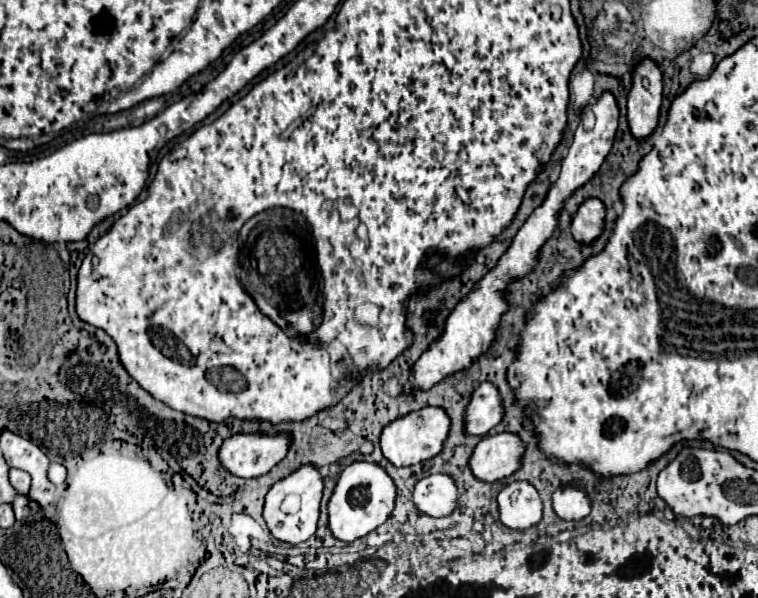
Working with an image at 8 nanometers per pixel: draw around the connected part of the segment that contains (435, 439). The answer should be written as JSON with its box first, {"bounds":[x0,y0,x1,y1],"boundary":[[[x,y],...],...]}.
{"bounds":[381,408,451,466],"boundary":[[[423,408],[407,414],[405,418],[389,424],[381,434],[381,450],[383,456],[395,466],[411,466],[417,462],[425,462],[435,458],[439,450],[443,450],[443,442],[447,440],[447,430],[451,428],[449,414],[439,408]]]}

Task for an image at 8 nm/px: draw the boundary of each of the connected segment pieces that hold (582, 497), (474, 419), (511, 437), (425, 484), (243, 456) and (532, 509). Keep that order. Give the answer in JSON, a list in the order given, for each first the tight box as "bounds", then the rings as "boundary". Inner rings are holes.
[{"bounds":[553,486,591,520],"boundary":[[[577,486],[557,488],[553,492],[553,508],[557,516],[563,520],[581,520],[589,514],[591,500],[583,488]]]},{"bounds":[465,382,505,434],"boundary":[[[491,382],[479,384],[479,388],[473,392],[471,402],[465,410],[467,416],[467,434],[489,434],[491,428],[495,428],[505,418],[503,400],[499,396],[499,390]]]},{"bounds":[471,432,525,482],"boundary":[[[503,432],[483,438],[471,458],[471,470],[475,478],[485,482],[497,482],[521,468],[525,456],[525,442],[515,432]]]},{"bounds":[413,474,459,516],"boundary":[[[431,474],[415,484],[413,502],[429,516],[449,516],[459,504],[459,490],[451,476]]]},{"bounds":[219,434,287,478],"boundary":[[[261,434],[229,436],[219,450],[219,458],[231,474],[241,478],[257,478],[267,474],[279,460],[285,458],[287,446],[287,434],[279,434],[275,438]]]},{"bounds":[499,480,541,530],"boundary":[[[515,480],[507,484],[499,496],[501,522],[513,530],[525,530],[541,520],[541,498],[533,484],[525,480]]]}]

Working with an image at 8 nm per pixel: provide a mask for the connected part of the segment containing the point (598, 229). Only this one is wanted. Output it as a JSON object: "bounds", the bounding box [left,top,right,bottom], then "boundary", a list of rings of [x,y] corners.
{"bounds":[571,198,605,244],"boundary":[[[589,198],[579,206],[573,222],[571,234],[581,244],[595,242],[605,230],[605,204],[597,198]]]}

